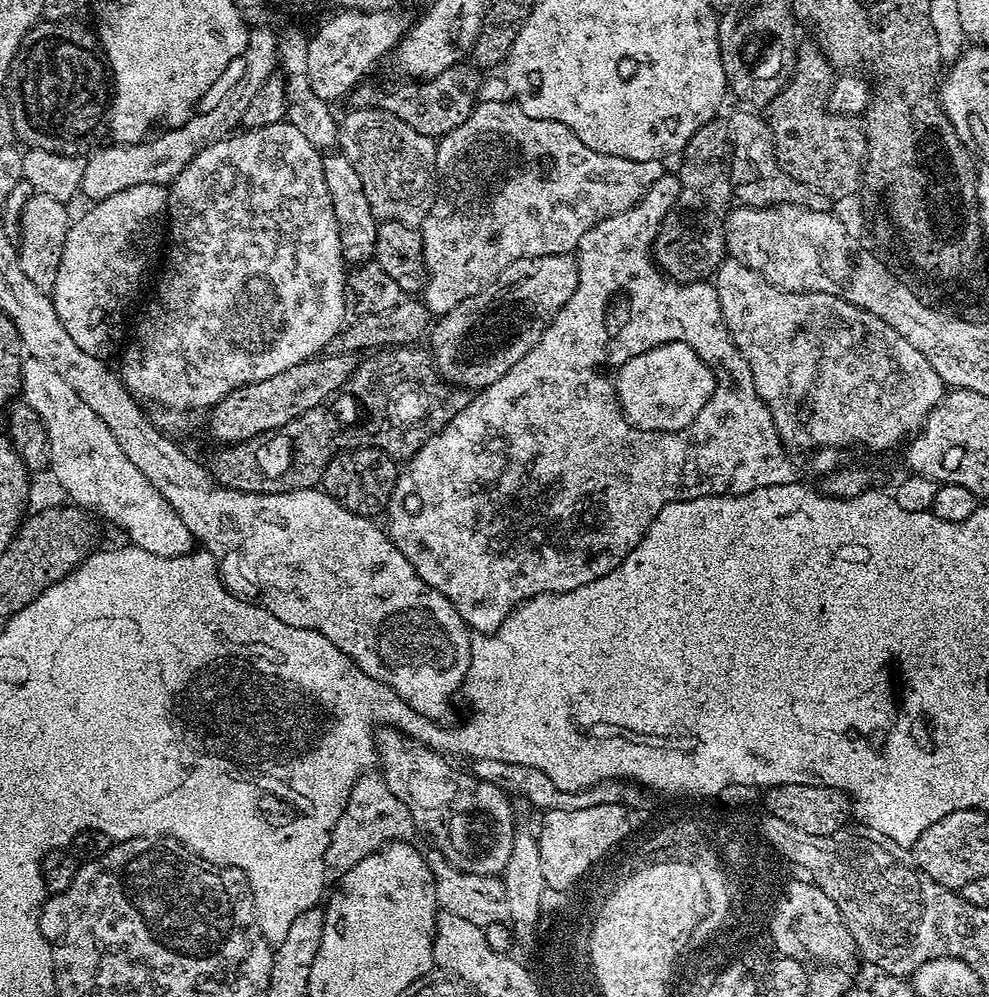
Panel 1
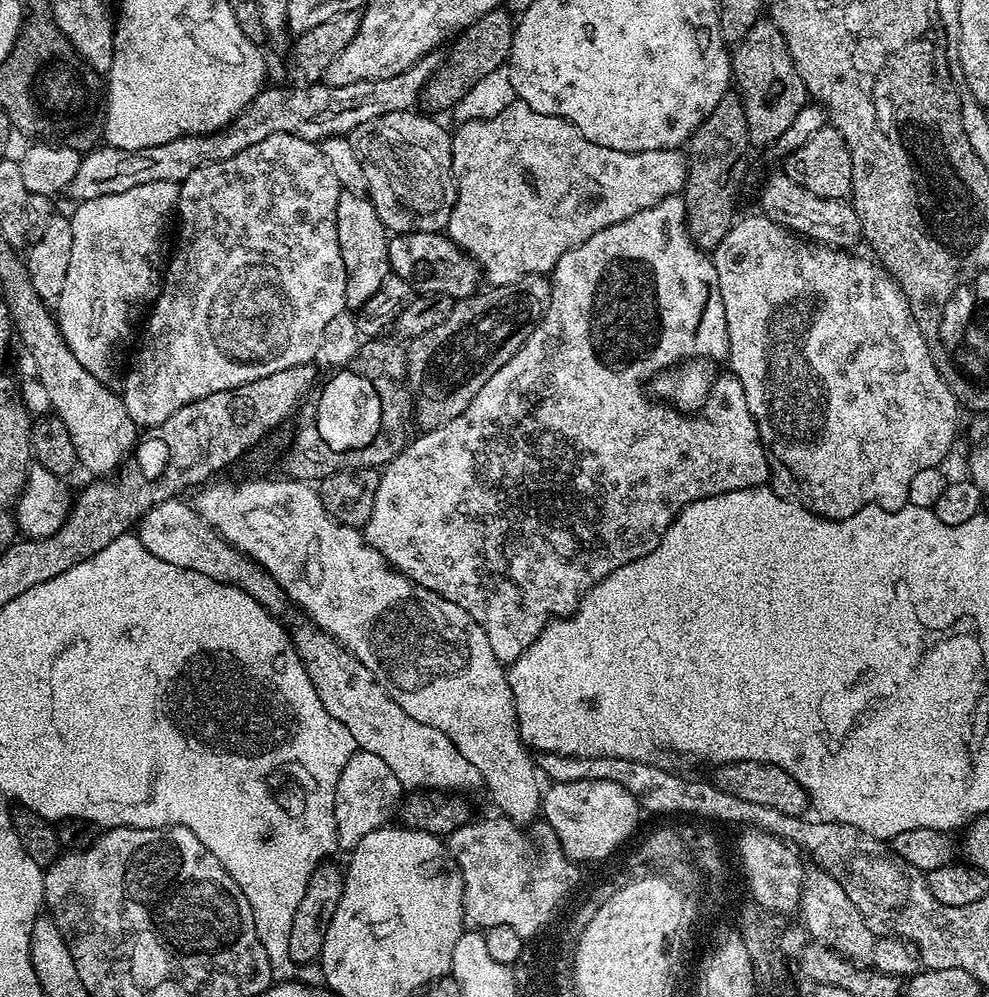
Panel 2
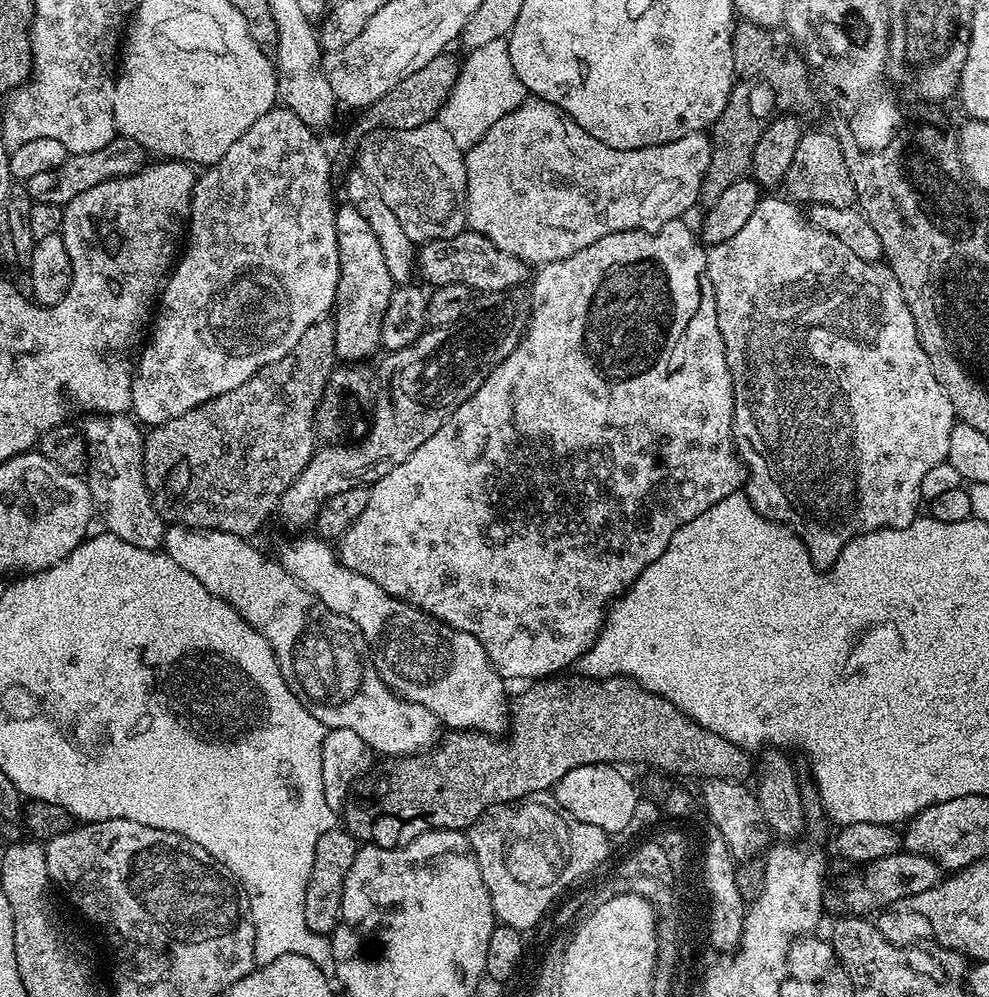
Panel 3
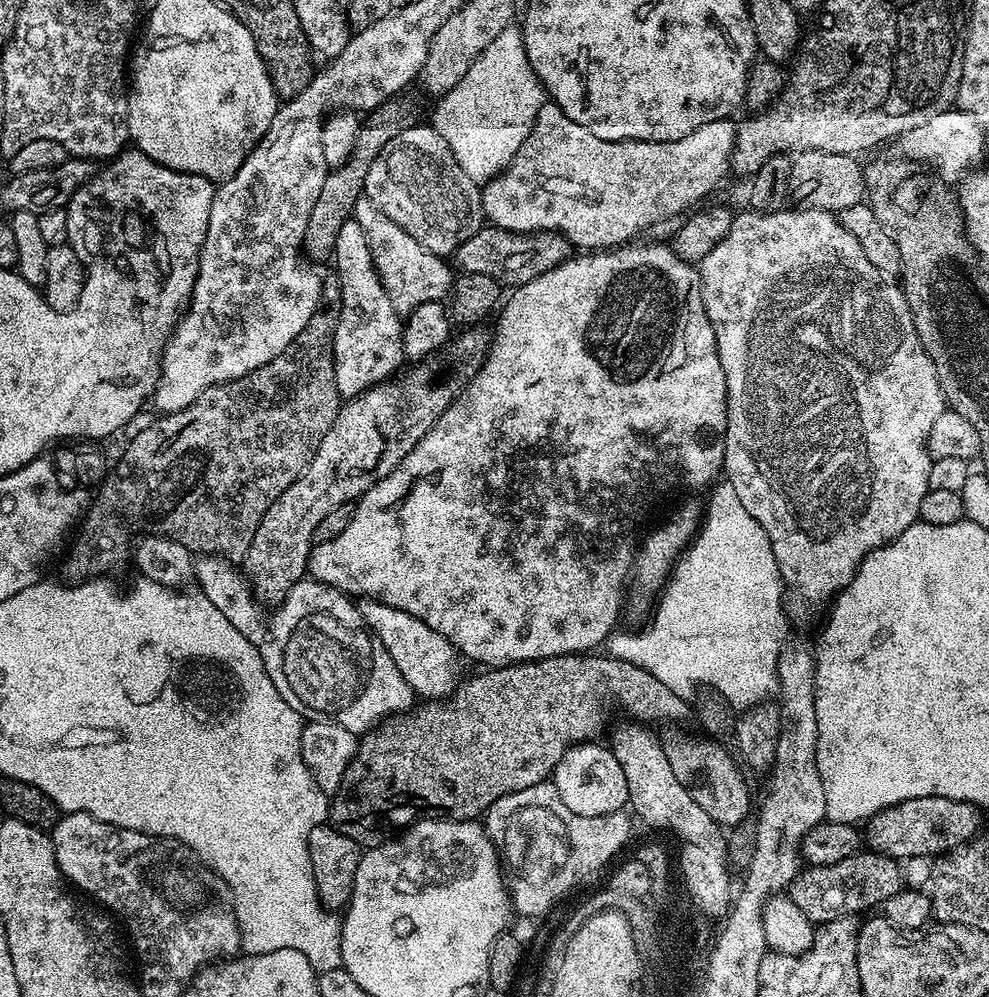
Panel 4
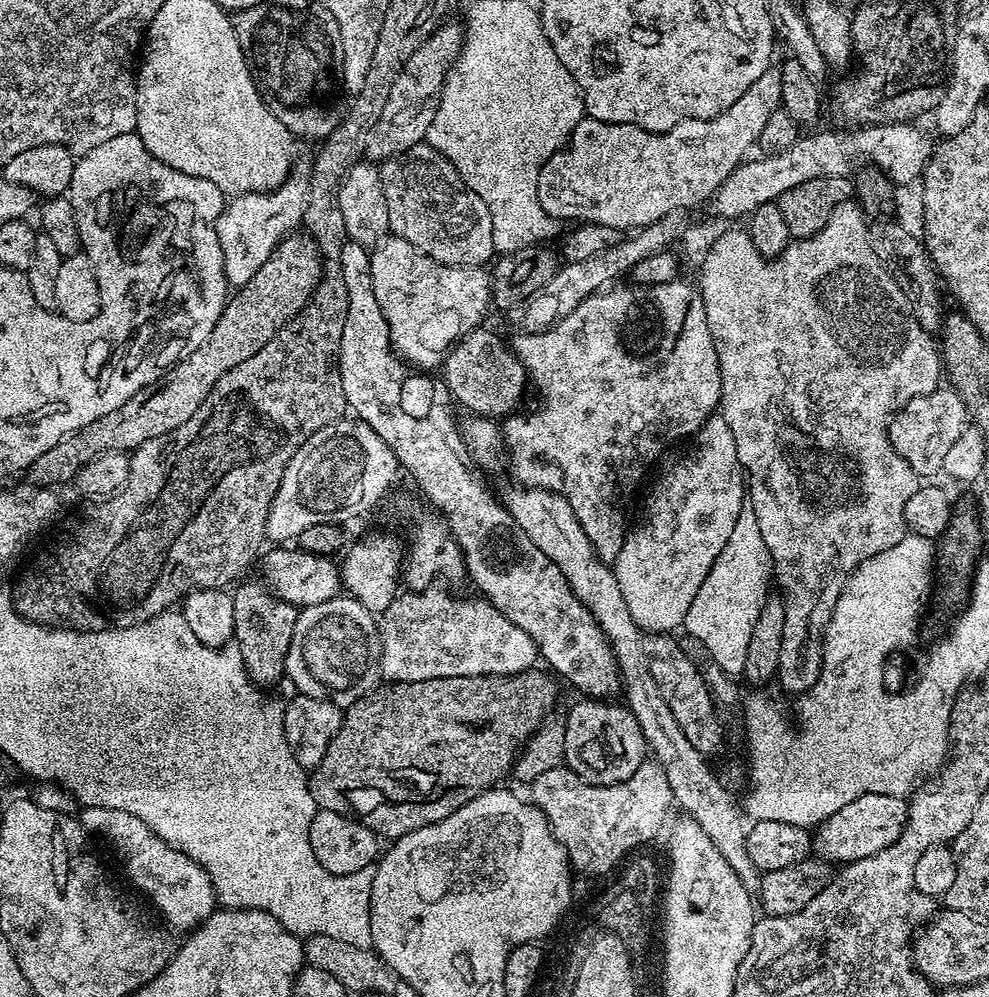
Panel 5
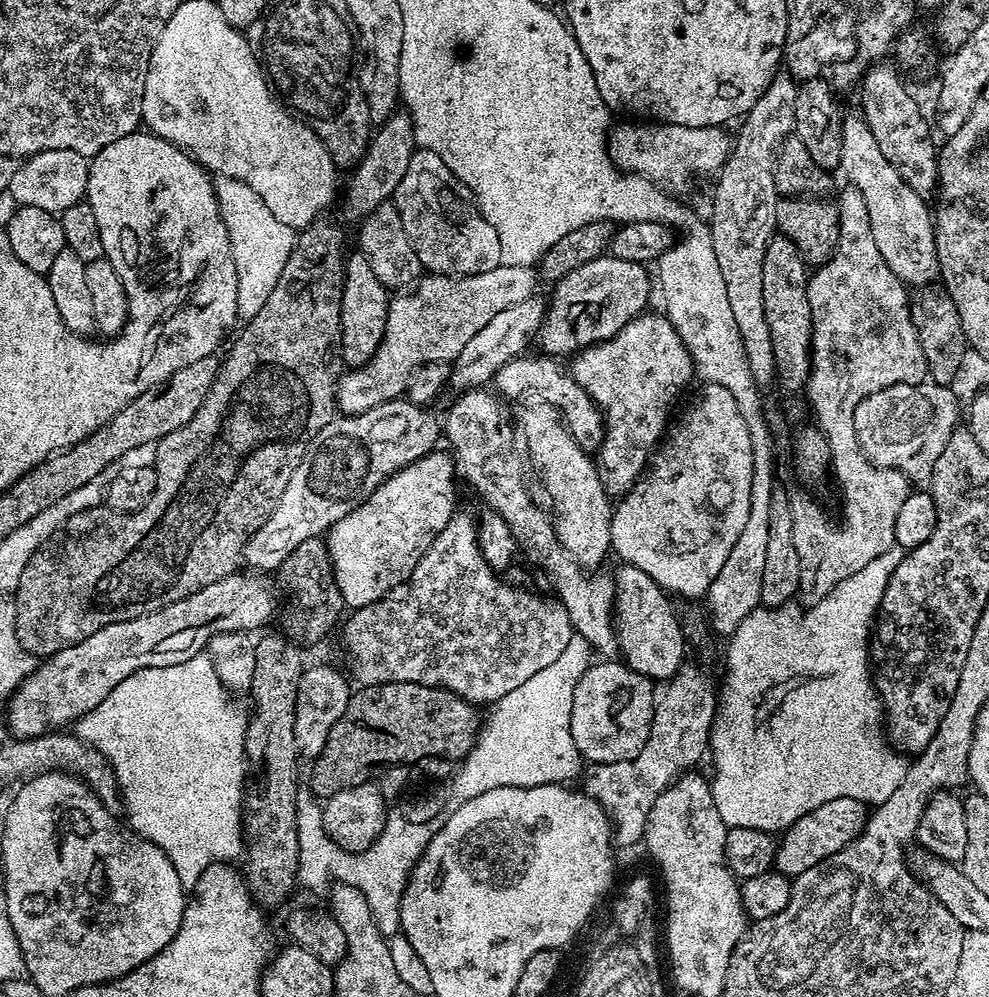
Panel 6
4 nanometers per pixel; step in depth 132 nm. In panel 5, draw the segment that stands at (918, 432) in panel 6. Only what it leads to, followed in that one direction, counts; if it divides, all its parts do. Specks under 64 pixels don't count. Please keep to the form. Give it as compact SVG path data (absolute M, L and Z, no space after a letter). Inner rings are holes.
M941 386L936 391L906 402L899 413L891 417L888 441L894 450L916 472L917 477L932 478L944 467L946 453L964 432L970 417L968 407L951 387Z

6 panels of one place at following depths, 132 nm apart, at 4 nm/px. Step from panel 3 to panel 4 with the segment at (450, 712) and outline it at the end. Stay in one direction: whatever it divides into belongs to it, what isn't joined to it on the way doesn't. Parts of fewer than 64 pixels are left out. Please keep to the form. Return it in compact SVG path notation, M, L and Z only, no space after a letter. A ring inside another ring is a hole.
M365 599L359 605L359 609L369 628L386 646L390 658L394 658L394 666L398 666L402 678L406 678L413 693L420 695L421 692L424 695L421 697L424 698L440 698L453 687L454 679L452 680L450 662L454 648L441 632L430 630L430 626L426 626L426 622L422 622L402 610L381 604L378 600Z

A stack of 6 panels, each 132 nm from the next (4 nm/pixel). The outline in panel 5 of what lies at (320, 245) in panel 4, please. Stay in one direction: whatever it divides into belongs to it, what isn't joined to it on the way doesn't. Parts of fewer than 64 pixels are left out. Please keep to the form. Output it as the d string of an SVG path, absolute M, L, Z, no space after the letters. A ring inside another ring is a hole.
M297 230L285 236L284 241L273 250L272 257L262 262L262 270L258 270L258 274L254 274L250 282L239 285L229 295L224 312L218 318L214 330L210 330L210 338L206 338L206 342L202 342L202 346L198 346L194 354L187 356L180 364L174 365L150 386L135 392L127 402L118 406L118 410L110 410L102 414L102 418L94 418L90 426L82 426L82 430L58 442L58 446L50 446L50 450L46 450L46 454L38 457L32 463L32 467L27 469L26 476L32 479L29 481L36 486L57 486L56 484L64 484L67 480L68 483L75 481L78 470L82 470L82 466L86 466L88 462L98 458L104 452L131 453L138 446L142 446L142 442L150 442L150 438L170 434L170 430L178 430L182 422L190 422L198 406L206 402L210 390L218 386L218 378L222 378L222 374L234 370L238 362L246 362L246 358L254 358L254 354L258 354L258 350L262 350L262 346L266 346L266 342L270 342L270 338L274 338L276 332L282 330L282 326L290 323L308 305L308 299L316 293L316 288L325 275L324 267L326 264L320 255L318 242L314 242L309 232Z

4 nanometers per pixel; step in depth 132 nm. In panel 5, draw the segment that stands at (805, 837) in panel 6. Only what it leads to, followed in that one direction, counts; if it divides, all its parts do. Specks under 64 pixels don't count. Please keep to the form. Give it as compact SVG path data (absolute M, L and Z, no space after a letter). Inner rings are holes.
M862 794L862 798L854 798L850 806L842 806L842 810L816 825L812 832L812 852L836 866L849 864L858 858L870 858L870 854L878 854L878 850L886 850L886 846L894 843L907 821L908 800L905 797Z

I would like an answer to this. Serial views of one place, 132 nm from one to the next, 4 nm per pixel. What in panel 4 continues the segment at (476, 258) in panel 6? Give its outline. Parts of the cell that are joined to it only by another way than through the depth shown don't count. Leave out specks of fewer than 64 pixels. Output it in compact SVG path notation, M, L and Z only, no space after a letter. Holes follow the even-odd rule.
M413 126L390 138L374 158L362 192L410 238L445 258L456 253L468 238L474 238L486 220L481 185L458 166L446 138L431 126Z

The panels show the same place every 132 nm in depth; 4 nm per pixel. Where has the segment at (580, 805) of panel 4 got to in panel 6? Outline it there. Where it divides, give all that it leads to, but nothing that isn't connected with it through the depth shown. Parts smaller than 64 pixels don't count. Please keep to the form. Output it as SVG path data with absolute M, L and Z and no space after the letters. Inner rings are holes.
M612 658L592 664L570 688L570 734L581 757L593 764L626 762L646 746L654 711L653 681Z

